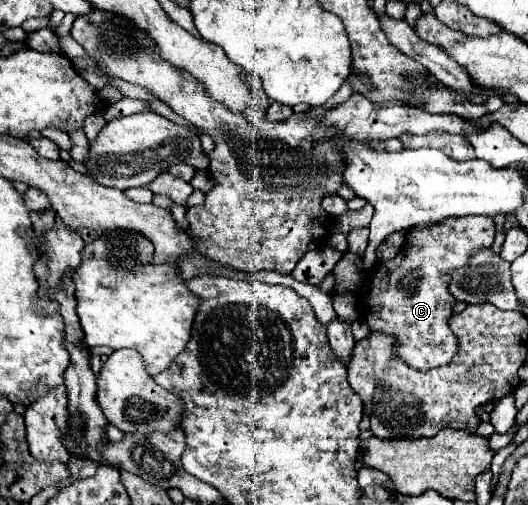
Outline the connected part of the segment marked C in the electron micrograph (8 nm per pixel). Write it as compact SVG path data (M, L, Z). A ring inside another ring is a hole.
M455 217L441 225L407 233L407 243L399 255L387 263L377 263L365 277L357 303L371 331L391 333L399 339L399 357L413 369L435 369L447 365L455 355L457 341L447 321L455 299L447 289L447 277L467 265L477 249L491 247L495 223L491 217Z

